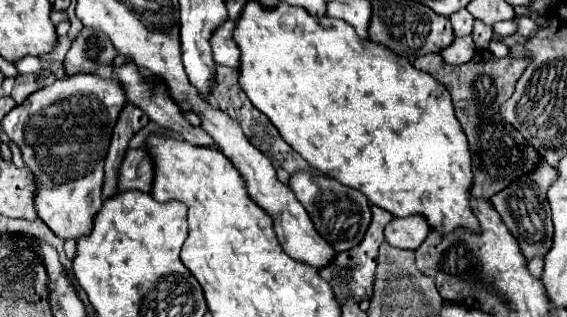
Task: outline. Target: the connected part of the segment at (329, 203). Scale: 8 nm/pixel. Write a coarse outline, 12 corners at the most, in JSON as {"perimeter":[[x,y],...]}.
{"perimeter":[[306,171],[288,185],[334,251],[362,243],[360,191]]}

